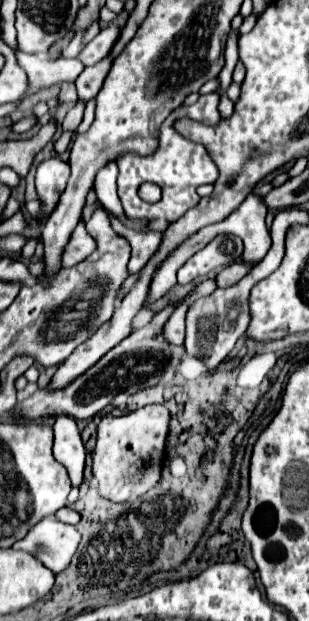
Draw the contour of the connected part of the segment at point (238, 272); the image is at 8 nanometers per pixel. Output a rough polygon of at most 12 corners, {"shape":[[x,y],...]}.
{"shape":[[234,262],[224,268],[216,282],[220,288],[232,286],[250,270],[248,264]]}

